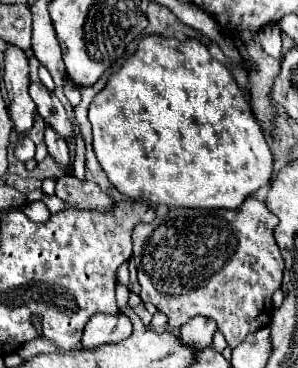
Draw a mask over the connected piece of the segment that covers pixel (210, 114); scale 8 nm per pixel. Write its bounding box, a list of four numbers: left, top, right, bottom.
[88,36,272,210]

